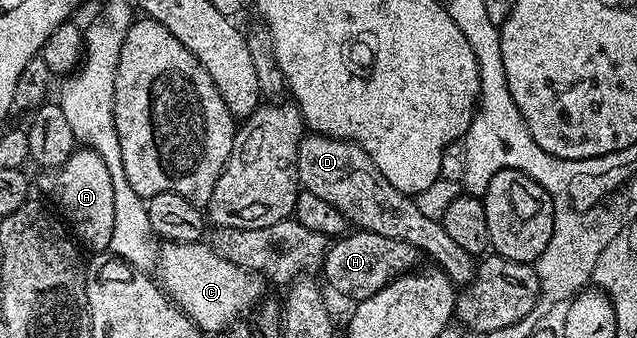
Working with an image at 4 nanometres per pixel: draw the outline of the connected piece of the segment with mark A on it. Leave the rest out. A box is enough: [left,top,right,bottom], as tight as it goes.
[50,148,116,252]

